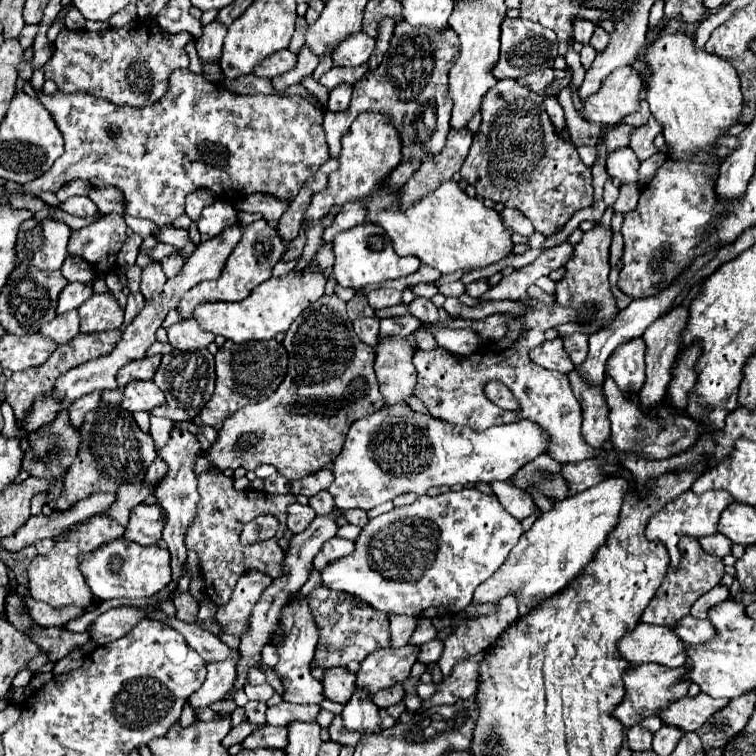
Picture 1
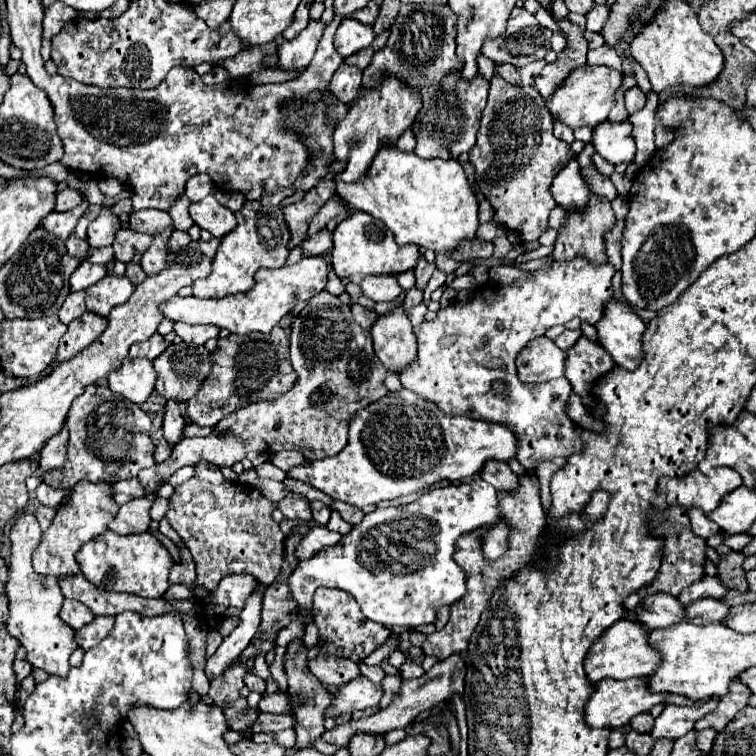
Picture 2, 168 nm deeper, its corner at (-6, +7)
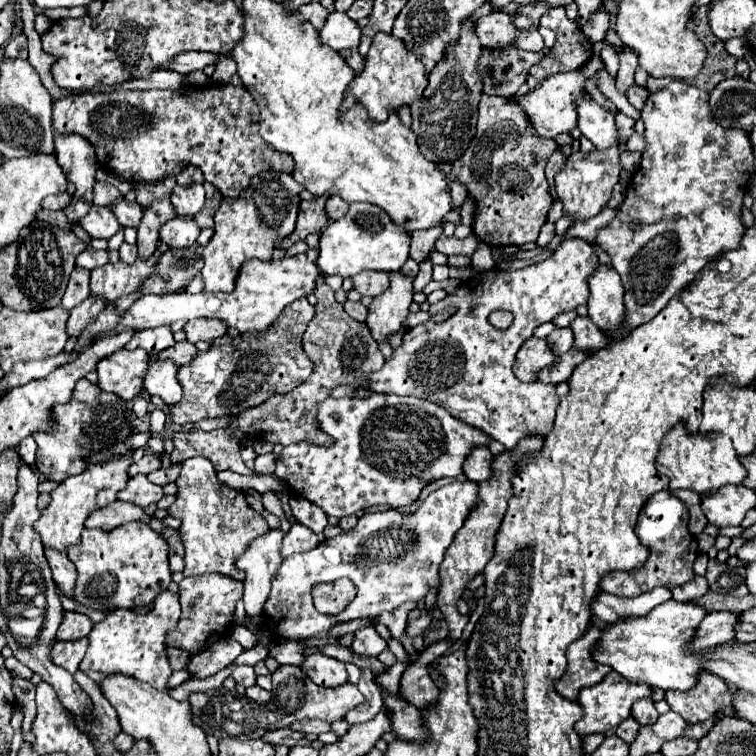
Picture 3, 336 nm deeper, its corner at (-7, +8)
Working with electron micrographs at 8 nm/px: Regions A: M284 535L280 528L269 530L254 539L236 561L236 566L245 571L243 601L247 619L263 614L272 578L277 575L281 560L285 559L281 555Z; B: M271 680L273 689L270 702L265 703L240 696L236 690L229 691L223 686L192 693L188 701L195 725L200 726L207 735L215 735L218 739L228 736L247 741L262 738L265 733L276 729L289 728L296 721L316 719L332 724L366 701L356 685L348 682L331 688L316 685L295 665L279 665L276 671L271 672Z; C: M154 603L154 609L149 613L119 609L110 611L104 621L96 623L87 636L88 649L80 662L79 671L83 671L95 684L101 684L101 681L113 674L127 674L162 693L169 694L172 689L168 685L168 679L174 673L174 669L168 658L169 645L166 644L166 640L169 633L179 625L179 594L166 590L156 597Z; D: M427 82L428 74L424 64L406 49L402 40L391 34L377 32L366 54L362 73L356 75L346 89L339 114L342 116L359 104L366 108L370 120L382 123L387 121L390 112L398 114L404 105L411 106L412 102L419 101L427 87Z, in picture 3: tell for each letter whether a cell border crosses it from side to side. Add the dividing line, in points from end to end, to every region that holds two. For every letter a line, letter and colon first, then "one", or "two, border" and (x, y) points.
A: one
B: one
C: one
D: one

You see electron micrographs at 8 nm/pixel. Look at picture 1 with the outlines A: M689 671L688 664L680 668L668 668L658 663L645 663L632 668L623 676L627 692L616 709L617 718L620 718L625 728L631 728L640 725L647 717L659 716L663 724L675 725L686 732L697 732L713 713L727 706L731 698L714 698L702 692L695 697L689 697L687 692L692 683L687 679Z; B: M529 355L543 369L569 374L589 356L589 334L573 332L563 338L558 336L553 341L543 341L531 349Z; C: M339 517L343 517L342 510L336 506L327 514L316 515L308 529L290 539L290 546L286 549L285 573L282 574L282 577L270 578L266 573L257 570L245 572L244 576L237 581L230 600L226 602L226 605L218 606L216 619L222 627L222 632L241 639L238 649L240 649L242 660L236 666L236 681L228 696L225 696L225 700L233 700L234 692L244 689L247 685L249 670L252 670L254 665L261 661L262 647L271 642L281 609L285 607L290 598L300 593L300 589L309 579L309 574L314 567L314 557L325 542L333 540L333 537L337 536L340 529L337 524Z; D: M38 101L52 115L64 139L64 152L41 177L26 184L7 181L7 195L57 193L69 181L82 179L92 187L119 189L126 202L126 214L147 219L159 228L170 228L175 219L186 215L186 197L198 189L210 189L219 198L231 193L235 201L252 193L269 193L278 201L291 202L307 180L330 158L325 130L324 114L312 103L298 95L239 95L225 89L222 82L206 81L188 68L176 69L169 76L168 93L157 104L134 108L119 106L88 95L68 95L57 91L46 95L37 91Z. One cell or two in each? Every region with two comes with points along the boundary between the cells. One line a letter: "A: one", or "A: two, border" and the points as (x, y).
A: two, border (687, 695), (674, 700), (658, 715)
B: two, border (562, 338), (564, 350), (576, 365)
C: two, border (274, 578), (254, 605), (249, 618), (248, 628), (240, 638)
D: one

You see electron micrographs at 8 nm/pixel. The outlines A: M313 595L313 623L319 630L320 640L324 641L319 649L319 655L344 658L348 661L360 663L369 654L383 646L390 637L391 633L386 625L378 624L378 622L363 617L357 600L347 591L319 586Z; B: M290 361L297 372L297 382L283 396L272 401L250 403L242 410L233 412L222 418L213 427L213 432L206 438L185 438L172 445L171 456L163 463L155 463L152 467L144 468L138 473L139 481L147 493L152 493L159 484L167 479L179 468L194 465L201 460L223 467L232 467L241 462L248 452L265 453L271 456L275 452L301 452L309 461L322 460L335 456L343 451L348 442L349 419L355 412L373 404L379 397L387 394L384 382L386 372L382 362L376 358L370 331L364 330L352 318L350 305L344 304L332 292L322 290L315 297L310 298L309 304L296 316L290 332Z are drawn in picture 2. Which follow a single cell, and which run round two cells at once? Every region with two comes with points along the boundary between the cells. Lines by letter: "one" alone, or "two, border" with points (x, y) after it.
A: one
B: one

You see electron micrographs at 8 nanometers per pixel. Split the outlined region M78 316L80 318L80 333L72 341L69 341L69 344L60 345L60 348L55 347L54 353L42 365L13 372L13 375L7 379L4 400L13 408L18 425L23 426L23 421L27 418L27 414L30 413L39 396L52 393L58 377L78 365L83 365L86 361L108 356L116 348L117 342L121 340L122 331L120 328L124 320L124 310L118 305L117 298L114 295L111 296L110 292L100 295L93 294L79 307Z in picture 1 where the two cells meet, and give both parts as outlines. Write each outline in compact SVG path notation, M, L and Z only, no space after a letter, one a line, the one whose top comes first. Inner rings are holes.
M110 292L93 294L79 307L80 333L100 333L120 330L124 320L124 310L118 305L117 298Z
M121 330L88 333L88 335L78 333L72 341L69 341L69 344L60 345L60 348L55 347L54 353L42 365L13 372L13 375L5 383L4 400L13 408L17 424L23 426L23 421L27 418L27 414L30 413L35 400L39 396L52 393L58 377L74 369L74 367L78 367L78 365L83 365L86 361L108 356L116 348L117 342L121 340L121 336Z

